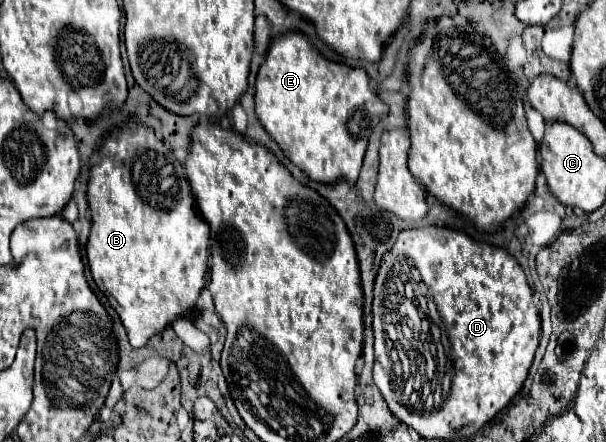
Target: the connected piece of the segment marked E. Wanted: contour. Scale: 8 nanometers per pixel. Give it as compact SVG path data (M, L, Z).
M285 32L285 36L277 36L271 42L267 58L257 74L255 110L259 122L279 144L281 152L303 174L323 184L335 184L337 180L353 184L357 180L369 136L377 122L389 114L387 104L383 104L381 98L371 90L369 76L363 68L351 68L323 58L301 32Z

